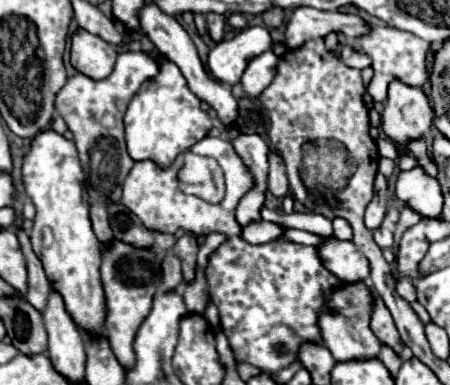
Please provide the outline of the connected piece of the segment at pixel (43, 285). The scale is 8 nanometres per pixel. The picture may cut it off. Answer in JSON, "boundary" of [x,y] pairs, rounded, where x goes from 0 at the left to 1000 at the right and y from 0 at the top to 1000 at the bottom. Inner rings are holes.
{"boundary":[[[42,595],[38,600],[38,621],[42,621],[42,636],[47,636],[47,657],[56,662],[56,678],[60,678],[60,704],[64,704],[64,756],[60,756],[60,777],[64,787],[73,787],[73,797],[82,797],[87,808],[100,803],[100,777],[113,756],[113,735],[100,714],[100,699],[87,678],[87,668],[78,662],[73,642],[69,642],[69,626],[64,626],[64,610],[56,605],[56,595]]]}

